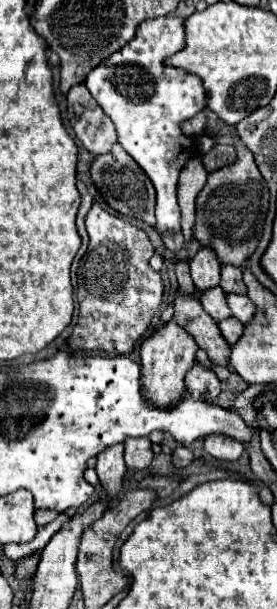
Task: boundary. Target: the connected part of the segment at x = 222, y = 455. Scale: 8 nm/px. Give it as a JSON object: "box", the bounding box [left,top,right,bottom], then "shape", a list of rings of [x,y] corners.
{"box":[203,436,245,462],"shape":[[[207,436],[203,442],[203,448],[209,456],[223,462],[235,462],[245,450],[245,446],[241,446],[239,440],[225,438],[225,436]]]}

